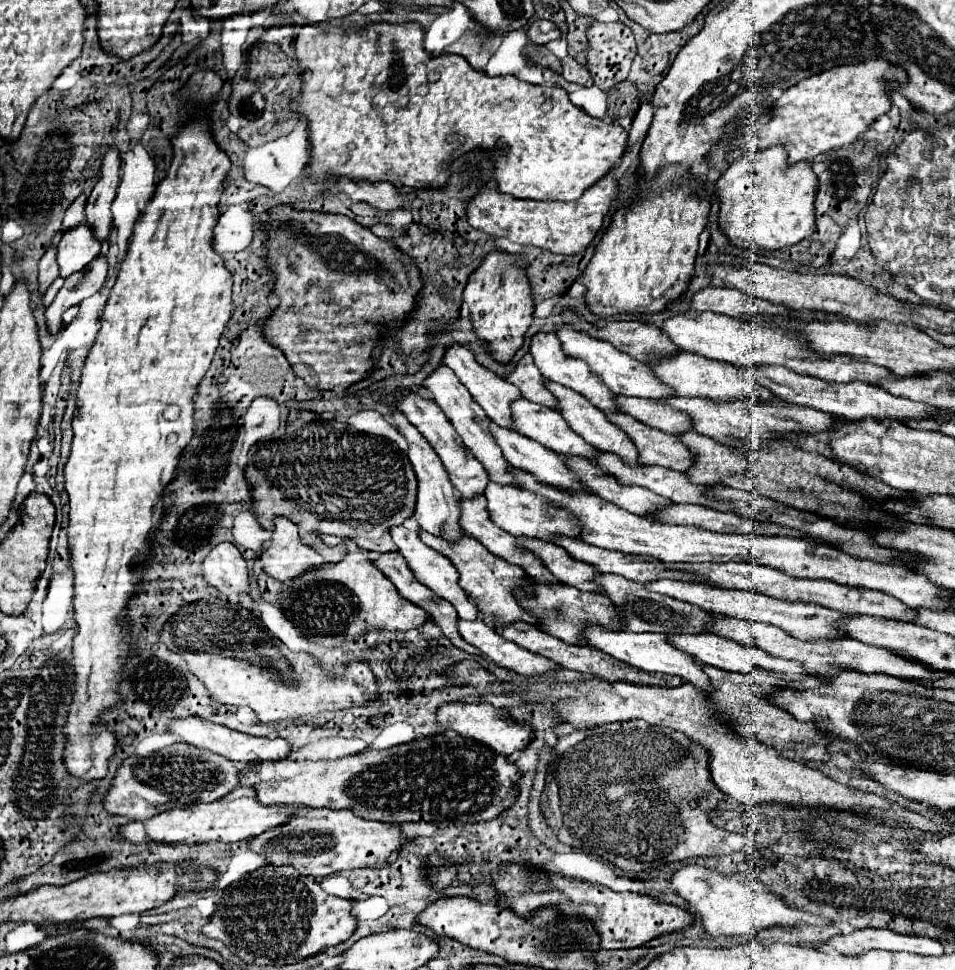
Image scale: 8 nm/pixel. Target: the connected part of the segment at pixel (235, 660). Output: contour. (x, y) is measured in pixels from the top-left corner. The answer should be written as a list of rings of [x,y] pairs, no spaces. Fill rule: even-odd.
[[[209,596],[209,600],[205,598],[197,604],[187,604],[185,608],[179,608],[177,616],[173,614],[171,620],[165,622],[165,626],[161,628],[159,640],[171,652],[179,654],[187,662],[189,670],[205,684],[211,700],[233,706],[249,706],[259,714],[259,720],[263,724],[273,724],[283,718],[301,716],[301,714],[317,714],[325,710],[343,710],[351,706],[361,706],[367,700],[375,698],[377,694],[375,676],[365,662],[351,662],[343,678],[325,678],[321,676],[319,664],[313,656],[309,656],[307,652],[289,650],[247,608],[233,606],[219,596]]]

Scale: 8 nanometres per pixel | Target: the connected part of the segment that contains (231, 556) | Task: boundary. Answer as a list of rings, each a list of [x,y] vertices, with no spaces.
[[[231,542],[215,544],[207,558],[201,562],[201,570],[205,582],[225,596],[249,592],[247,562]]]

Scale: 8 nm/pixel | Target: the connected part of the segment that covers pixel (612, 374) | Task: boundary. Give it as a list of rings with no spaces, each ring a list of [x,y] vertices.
[[[559,326],[557,328],[557,338],[561,342],[561,348],[567,356],[575,358],[575,360],[583,360],[587,362],[589,370],[593,374],[599,376],[599,380],[613,392],[613,394],[623,394],[623,396],[639,396],[639,398],[667,398],[667,396],[675,396],[669,388],[665,388],[649,370],[649,366],[645,362],[639,362],[623,352],[619,352],[617,348],[613,348],[609,342],[601,342],[597,338],[591,338],[585,332],[577,332],[571,330],[567,326]]]

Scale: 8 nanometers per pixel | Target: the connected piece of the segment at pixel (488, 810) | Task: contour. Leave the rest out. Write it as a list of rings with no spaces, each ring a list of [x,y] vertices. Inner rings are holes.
[[[441,732],[437,736],[429,740],[413,740],[409,744],[401,744],[401,746],[393,746],[387,750],[367,750],[355,756],[345,756],[339,760],[321,760],[321,762],[291,762],[291,760],[277,760],[277,762],[249,762],[247,770],[239,772],[239,782],[245,782],[247,774],[257,774],[259,782],[253,784],[255,792],[257,792],[257,800],[263,806],[273,806],[273,804],[289,804],[289,806],[309,806],[309,808],[331,808],[331,810],[353,810],[357,816],[367,818],[367,820],[381,820],[381,822],[395,822],[395,824],[403,824],[403,822],[479,822],[479,820],[491,820],[495,816],[499,816],[505,808],[509,808],[515,798],[517,798],[517,780],[519,780],[519,770],[501,754],[495,754],[491,748],[487,748],[481,742],[475,740],[465,740],[461,736],[457,736],[457,732]]]

